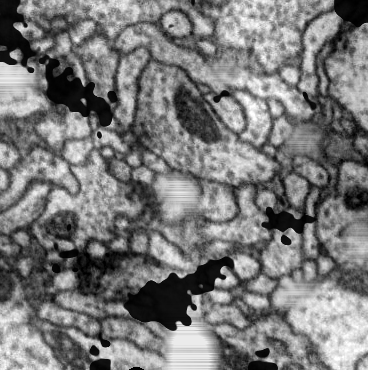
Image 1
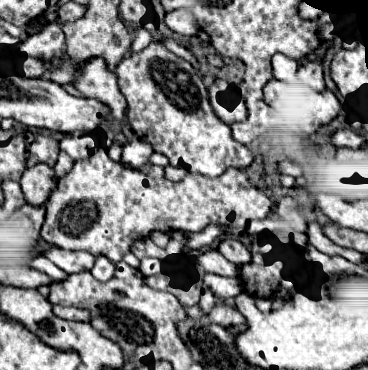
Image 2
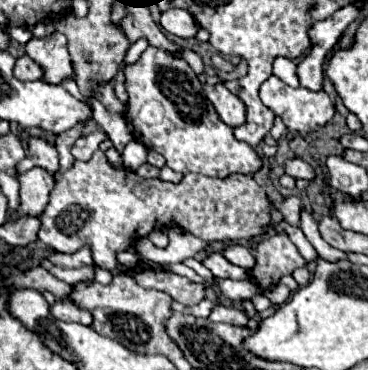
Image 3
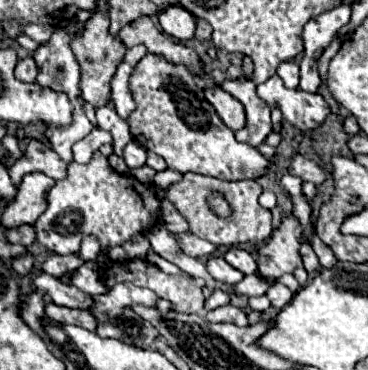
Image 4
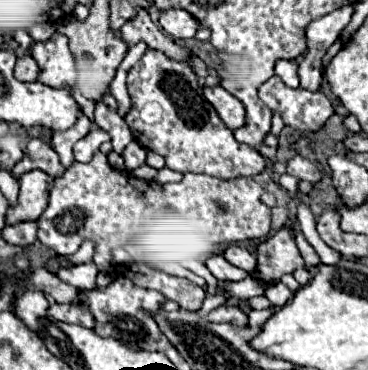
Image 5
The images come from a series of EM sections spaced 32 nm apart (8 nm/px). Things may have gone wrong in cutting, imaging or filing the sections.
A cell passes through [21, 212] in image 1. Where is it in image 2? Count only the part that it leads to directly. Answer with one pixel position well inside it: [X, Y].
[37, 183]

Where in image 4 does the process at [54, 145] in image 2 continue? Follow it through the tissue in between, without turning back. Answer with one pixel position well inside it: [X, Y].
[39, 158]

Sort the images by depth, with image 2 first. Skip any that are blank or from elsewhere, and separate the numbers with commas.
2, 3, 5, 4, 1

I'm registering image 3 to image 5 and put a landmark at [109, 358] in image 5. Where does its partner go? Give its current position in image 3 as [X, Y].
[109, 358]

